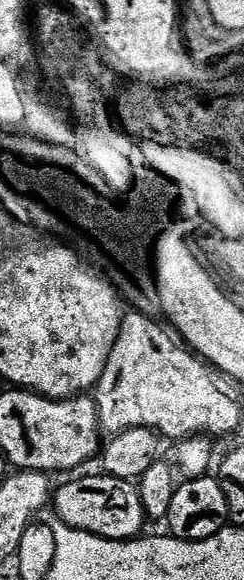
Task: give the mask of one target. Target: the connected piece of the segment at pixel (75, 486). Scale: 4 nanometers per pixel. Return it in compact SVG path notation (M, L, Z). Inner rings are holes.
M97 473L84 475L81 479L72 479L55 488L54 514L66 525L94 533L107 539L134 539L141 534L146 524L139 489L135 482L116 479L112 475ZM56 503L56 507L55 507Z

